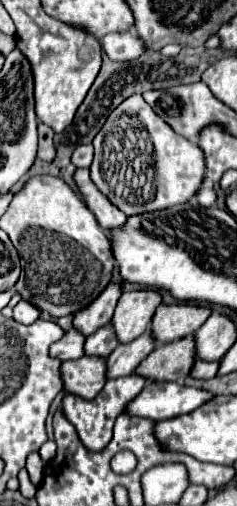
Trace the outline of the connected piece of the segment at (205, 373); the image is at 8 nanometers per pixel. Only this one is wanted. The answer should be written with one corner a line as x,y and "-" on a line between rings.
196,361
194,369
190,369
190,377
194,379
210,379
214,377
218,371
218,363
204,363
204,361

